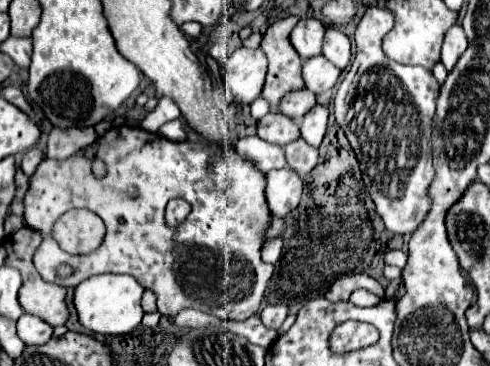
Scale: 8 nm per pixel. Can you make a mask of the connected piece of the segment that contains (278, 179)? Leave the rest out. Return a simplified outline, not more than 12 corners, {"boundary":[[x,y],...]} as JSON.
{"boundary":[[290,170],[266,174],[266,202],[274,216],[292,212],[302,178]]}

